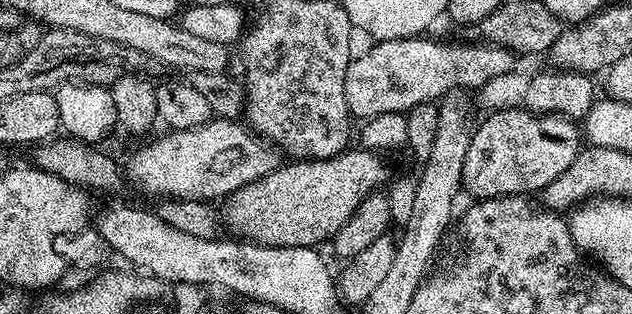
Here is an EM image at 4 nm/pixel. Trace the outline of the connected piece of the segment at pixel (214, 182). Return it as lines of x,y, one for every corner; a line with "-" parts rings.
214,118
191,130
166,131
129,160
127,176
149,196
170,200
217,202
235,190
271,174
279,166
274,145
233,118

